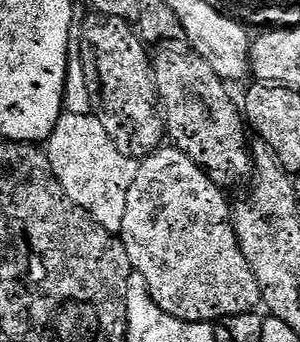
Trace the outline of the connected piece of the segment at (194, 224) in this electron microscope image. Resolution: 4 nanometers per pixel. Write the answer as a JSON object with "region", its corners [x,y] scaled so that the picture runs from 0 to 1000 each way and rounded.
{"region":[[[543,424],[523,442],[510,442],[507,450],[470,468],[453,494],[453,518],[440,518],[440,553],[427,553],[427,591],[413,599],[413,658],[407,661],[400,696],[413,728],[427,728],[433,778],[453,801],[480,810],[487,842],[507,868],[507,880],[520,880],[520,892],[533,892],[533,904],[547,904],[547,915],[560,915],[590,933],[610,933],[617,944],[723,939],[763,921],[830,921],[857,912],[863,906],[860,898],[873,886],[867,833],[853,822],[853,810],[840,798],[840,787],[800,728],[793,696],[780,678],[780,658],[770,649],[773,594],[770,585],[753,585],[753,564],[743,550],[723,547],[690,518],[680,494],[667,494],[667,482],[653,482],[653,471],[640,471],[640,459],[627,459],[597,430],[577,424]]]}

